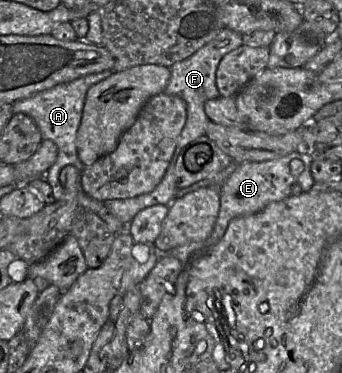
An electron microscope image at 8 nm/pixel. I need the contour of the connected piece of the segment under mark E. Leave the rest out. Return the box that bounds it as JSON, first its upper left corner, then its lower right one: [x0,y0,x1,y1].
[164,152,315,264]

